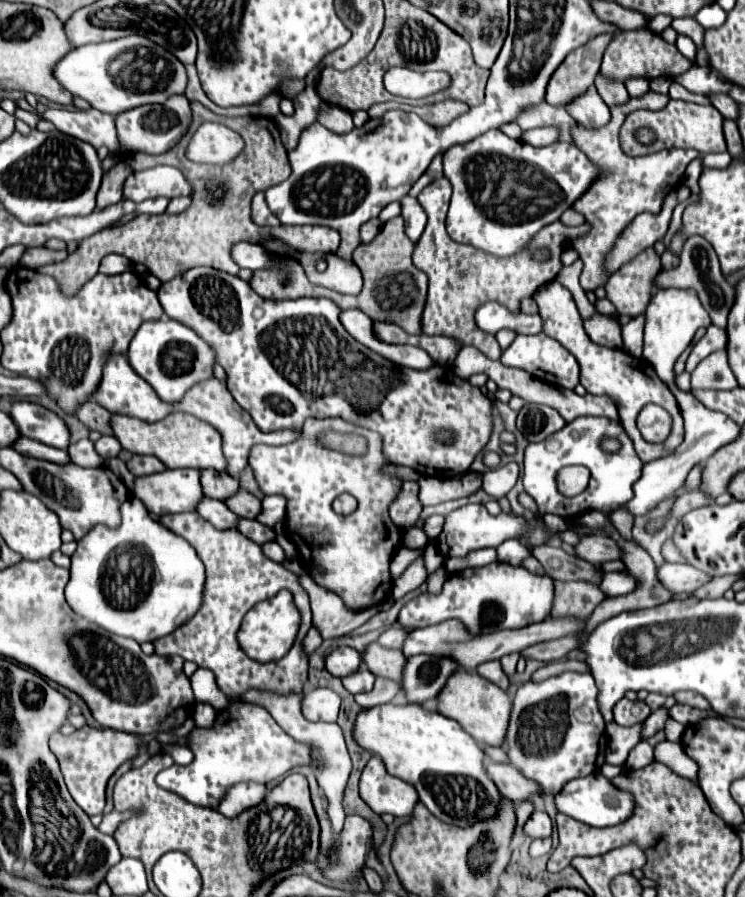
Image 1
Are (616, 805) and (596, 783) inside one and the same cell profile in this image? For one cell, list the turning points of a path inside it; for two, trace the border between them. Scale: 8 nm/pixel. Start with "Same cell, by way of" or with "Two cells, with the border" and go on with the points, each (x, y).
Same cell, by way of (611, 791)

